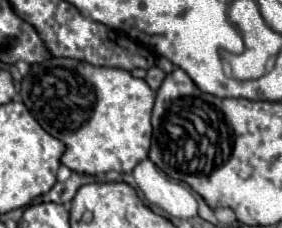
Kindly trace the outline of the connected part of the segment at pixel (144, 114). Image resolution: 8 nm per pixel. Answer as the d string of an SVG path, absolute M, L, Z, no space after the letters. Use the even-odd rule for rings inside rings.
M49 58L31 66L29 74L21 82L21 98L41 128L65 144L61 164L75 172L103 174L115 170L129 174L141 160L147 158L151 146L151 110L155 92L145 84L145 80L133 78L127 70L97 68L71 58Z

